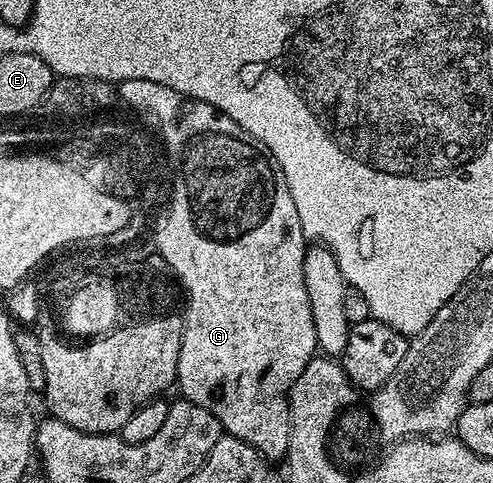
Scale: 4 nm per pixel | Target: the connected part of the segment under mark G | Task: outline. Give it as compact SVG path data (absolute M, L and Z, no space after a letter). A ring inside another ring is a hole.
M146 78L119 81L118 96L128 96L132 104L140 104L140 108L156 108L156 112L160 112L160 124L164 124L164 136L168 136L168 148L172 148L172 160L176 160L176 208L172 208L172 216L168 216L164 232L160 232L160 253L164 260L172 260L172 264L176 264L176 270L179 270L180 277L184 280L184 333L176 371L179 395L195 404L203 404L206 410L214 414L214 418L218 418L221 429L227 435L254 446L254 450L258 450L265 461L283 461L290 446L288 392L294 386L298 374L306 370L306 366L318 352L314 338L314 318L310 318L310 298L306 298L306 282L302 274L306 237L302 222L298 222L294 198L290 198L290 186L286 186L286 178L268 149L257 142L245 128L238 126L234 118L222 114L222 110L210 106L205 100L189 100L170 86L162 86L162 82L150 82Z

